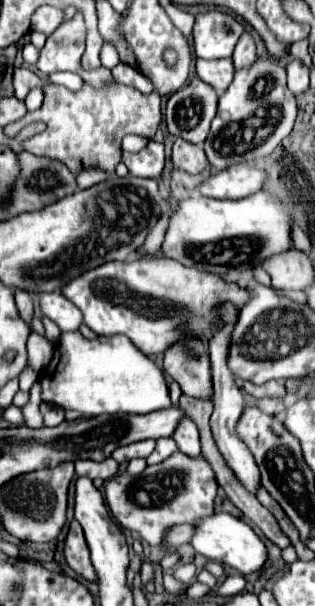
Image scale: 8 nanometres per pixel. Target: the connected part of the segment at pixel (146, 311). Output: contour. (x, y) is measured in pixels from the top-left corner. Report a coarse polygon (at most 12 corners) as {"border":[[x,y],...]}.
{"border":[[171,259],[109,261],[61,293],[149,357],[209,339],[243,287]]}

